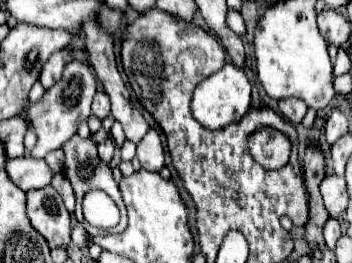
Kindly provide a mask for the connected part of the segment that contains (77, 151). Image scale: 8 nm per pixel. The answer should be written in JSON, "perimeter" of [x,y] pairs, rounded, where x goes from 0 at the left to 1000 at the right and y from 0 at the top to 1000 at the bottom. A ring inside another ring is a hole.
{"perimeter":[[[207,513],[207,521],[202,521],[173,567],[185,574],[185,643],[179,643],[179,658],[190,665],[190,681],[202,688],[207,719],[213,719],[213,741],[219,741],[219,772],[224,772],[224,787],[230,787],[236,741],[241,741],[253,719],[293,719],[293,726],[298,726],[298,734],[304,734],[304,741],[338,779],[338,795],[344,795],[344,840],[338,840],[321,871],[310,871],[310,878],[293,878],[293,871],[259,863],[259,856],[241,840],[230,795],[213,795],[213,825],[219,825],[219,840],[247,871],[247,886],[253,886],[259,901],[276,901],[276,894],[293,894],[293,886],[338,886],[338,878],[349,878],[355,856],[361,856],[361,795],[355,795],[355,772],[349,772],[349,757],[344,757],[344,734],[338,734],[338,719],[332,719],[332,696],[327,696],[327,681],[321,681],[315,635],[310,635],[304,620],[293,620],[293,612],[276,597],[276,544],[270,544],[259,521],[236,529],[236,521],[224,521],[224,513]]]}

